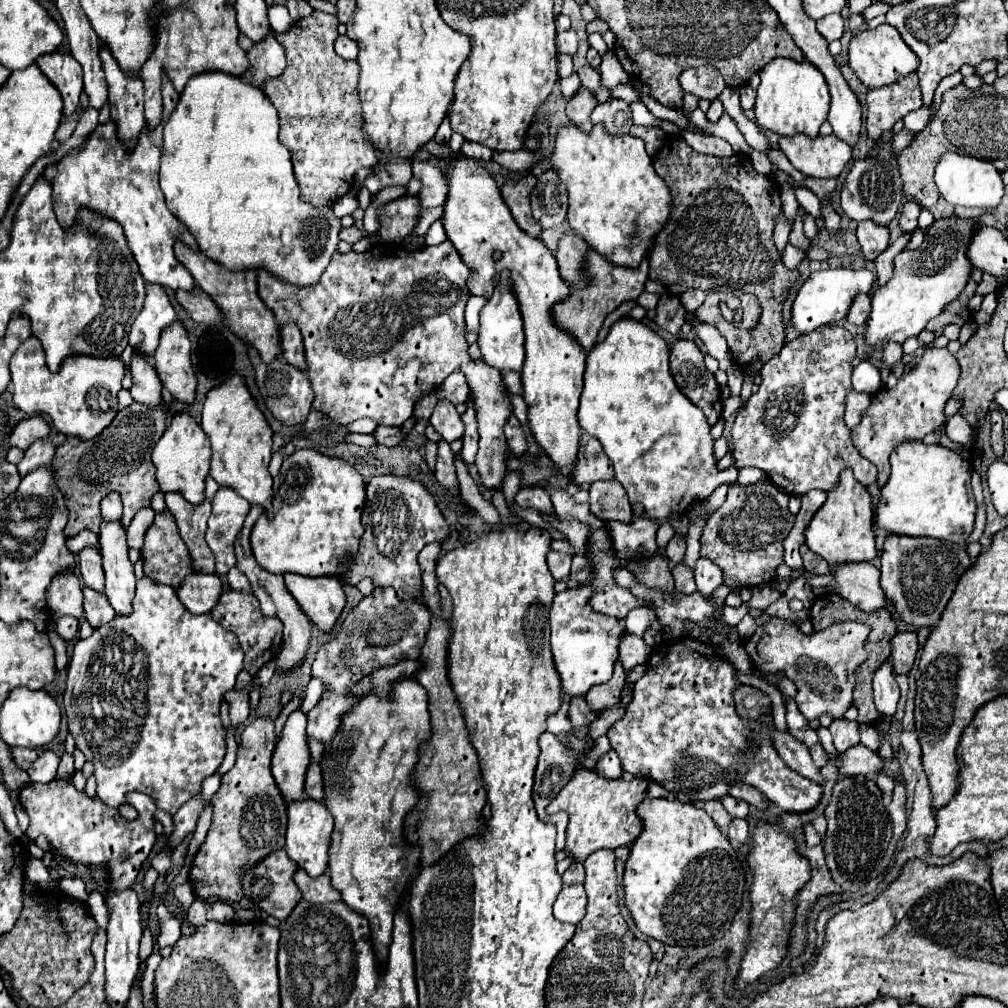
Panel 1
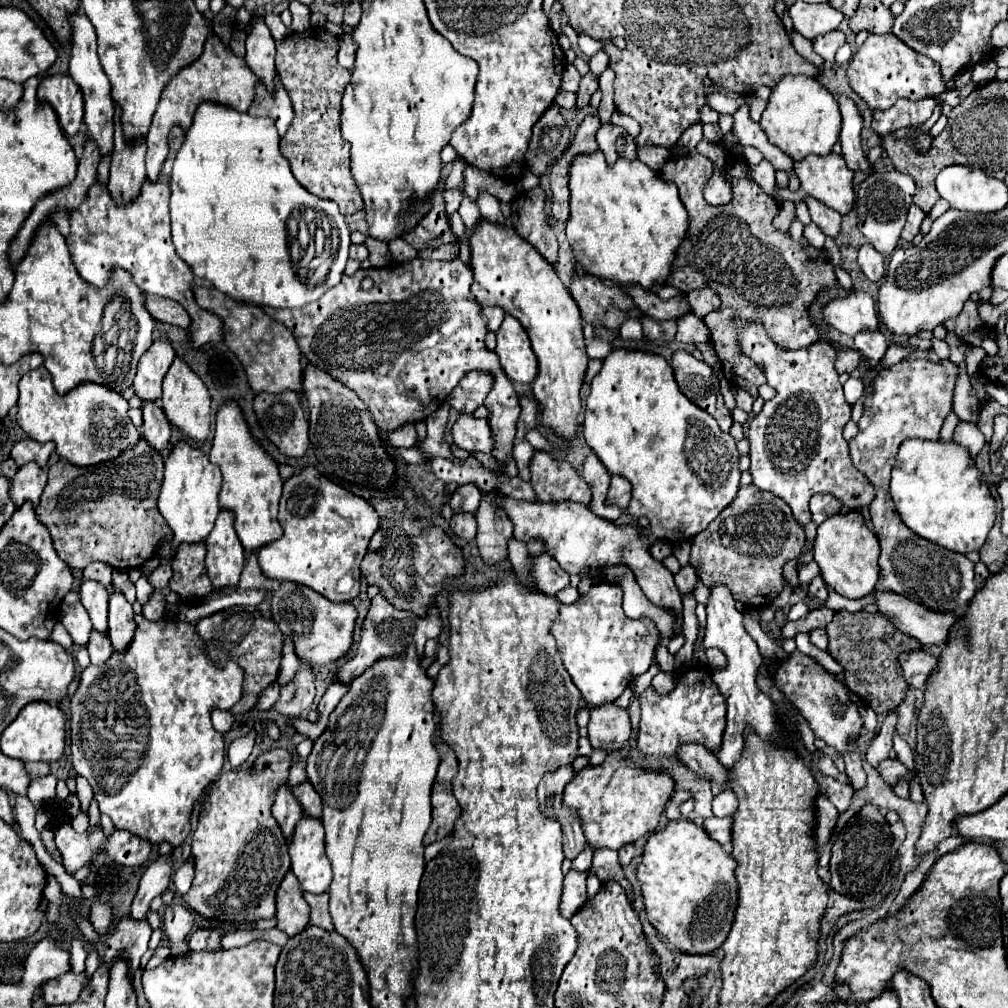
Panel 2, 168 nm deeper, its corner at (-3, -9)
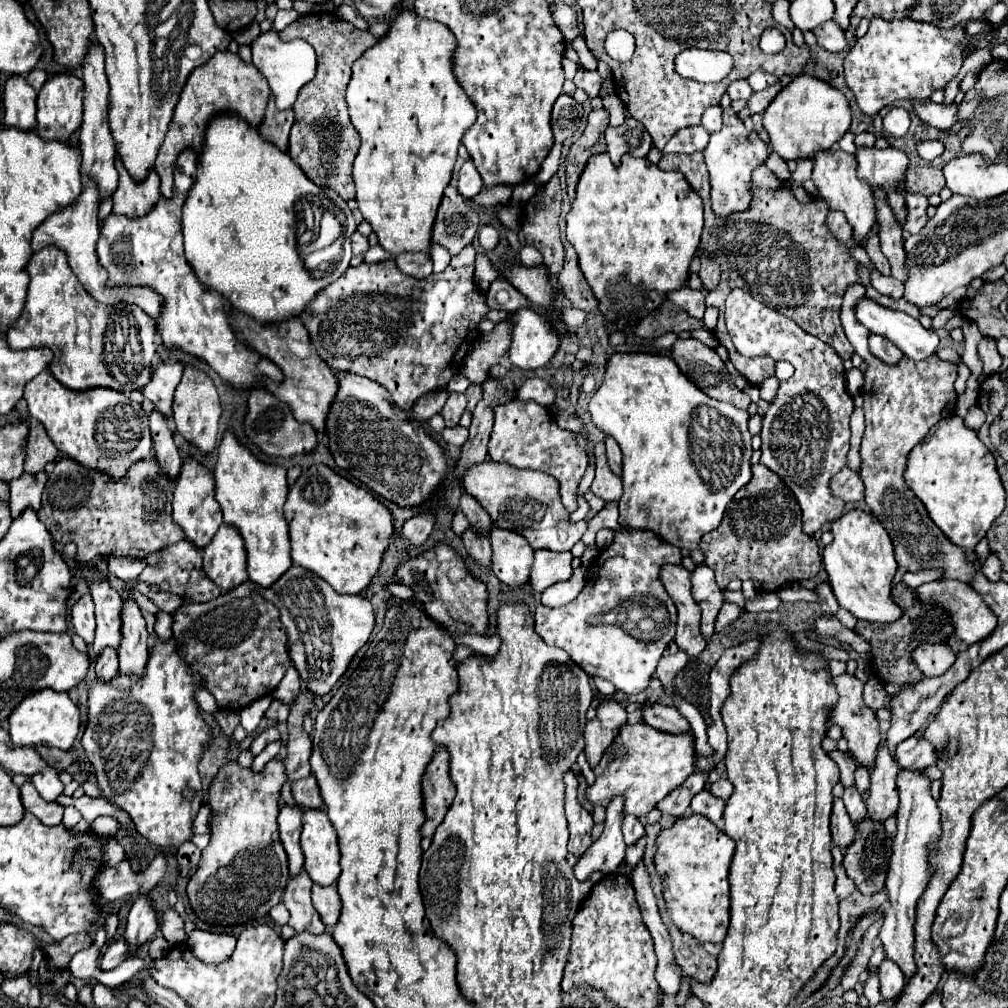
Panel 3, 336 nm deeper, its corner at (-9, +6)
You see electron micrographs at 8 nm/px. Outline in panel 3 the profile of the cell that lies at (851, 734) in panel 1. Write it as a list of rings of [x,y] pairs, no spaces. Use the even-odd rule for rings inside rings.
[[[859,765],[857,767],[857,773],[855,773],[855,787],[859,789],[859,793],[865,797],[867,795],[867,791],[869,791],[869,769],[867,767],[863,767],[863,765]]]

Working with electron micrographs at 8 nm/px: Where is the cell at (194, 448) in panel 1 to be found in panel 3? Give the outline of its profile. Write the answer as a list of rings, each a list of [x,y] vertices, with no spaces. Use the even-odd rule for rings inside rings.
[[[185,459],[181,467],[181,475],[175,483],[173,491],[173,521],[183,529],[185,539],[189,539],[197,549],[205,549],[207,543],[215,537],[217,529],[223,523],[223,515],[219,513],[219,503],[215,501],[215,481],[213,475],[201,467],[195,459]]]

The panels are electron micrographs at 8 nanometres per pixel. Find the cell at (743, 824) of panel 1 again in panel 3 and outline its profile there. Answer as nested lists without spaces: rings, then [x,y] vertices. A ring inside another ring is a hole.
[[[707,789],[699,791],[693,799],[691,799],[691,811],[697,815],[707,817],[709,821],[713,821],[719,829],[723,829],[723,809],[725,809],[725,801],[713,797]]]

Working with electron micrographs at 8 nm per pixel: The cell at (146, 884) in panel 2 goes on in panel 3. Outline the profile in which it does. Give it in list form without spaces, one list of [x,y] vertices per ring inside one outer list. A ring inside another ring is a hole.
[[[137,899],[135,905],[131,907],[129,919],[127,919],[127,929],[123,933],[129,951],[139,949],[141,945],[145,945],[153,933],[157,931],[157,917],[155,917],[155,909],[151,899]]]

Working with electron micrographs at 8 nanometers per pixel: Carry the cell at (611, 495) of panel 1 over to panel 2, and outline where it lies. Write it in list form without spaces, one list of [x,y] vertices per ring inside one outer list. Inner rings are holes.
[[[611,476],[611,486],[609,486],[609,498],[607,504],[619,506],[623,512],[627,512],[631,500],[631,484],[621,478],[621,476]]]

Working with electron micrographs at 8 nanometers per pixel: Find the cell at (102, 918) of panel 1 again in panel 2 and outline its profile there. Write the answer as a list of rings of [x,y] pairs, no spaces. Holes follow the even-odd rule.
[[[121,918],[111,934],[105,940],[105,960],[111,966],[117,956],[125,956],[129,960],[131,972],[139,968],[141,956],[149,948],[151,938],[151,926],[147,920],[133,920],[133,918]]]

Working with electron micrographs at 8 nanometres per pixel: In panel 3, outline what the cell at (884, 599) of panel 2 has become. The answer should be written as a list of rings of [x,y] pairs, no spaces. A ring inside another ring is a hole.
[[[943,579],[943,581],[935,581],[935,583],[927,583],[915,589],[917,597],[921,601],[929,601],[929,603],[937,603],[943,605],[951,617],[953,617],[953,625],[955,625],[955,635],[965,641],[967,645],[973,645],[977,641],[983,641],[985,637],[989,637],[995,631],[997,625],[997,617],[995,613],[991,613],[989,605],[983,601],[983,597],[967,583],[963,581],[951,581],[951,579]]]

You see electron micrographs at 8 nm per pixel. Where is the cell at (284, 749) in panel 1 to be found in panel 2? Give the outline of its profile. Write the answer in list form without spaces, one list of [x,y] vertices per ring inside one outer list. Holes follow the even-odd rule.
[[[285,782],[277,790],[277,796],[275,796],[275,802],[273,802],[273,816],[279,822],[281,830],[285,832],[287,840],[289,840],[291,834],[293,834],[295,822],[303,816],[301,804],[297,804],[297,800],[293,800],[293,788],[289,786],[289,782]]]

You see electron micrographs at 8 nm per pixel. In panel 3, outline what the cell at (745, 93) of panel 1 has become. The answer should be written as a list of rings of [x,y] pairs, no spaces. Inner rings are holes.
[[[775,83],[775,85],[771,85],[771,87],[767,87],[767,89],[759,91],[759,93],[753,93],[751,99],[747,101],[749,111],[751,111],[751,113],[763,113],[763,111],[769,107],[769,103],[777,97],[777,93],[779,93],[781,89],[783,89],[783,85],[781,85],[781,83]]]

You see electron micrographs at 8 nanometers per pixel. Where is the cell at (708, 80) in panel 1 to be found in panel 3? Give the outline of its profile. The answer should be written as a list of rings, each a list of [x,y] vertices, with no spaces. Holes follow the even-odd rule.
[[[741,79],[741,81],[733,81],[733,83],[729,85],[727,95],[729,95],[731,99],[745,99],[745,101],[747,101],[747,99],[753,95],[753,89],[749,87],[749,83],[747,83],[745,79]]]

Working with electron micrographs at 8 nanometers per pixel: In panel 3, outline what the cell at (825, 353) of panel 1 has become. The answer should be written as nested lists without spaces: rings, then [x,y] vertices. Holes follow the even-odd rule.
[[[733,289],[725,301],[725,323],[727,323],[727,331],[733,339],[735,349],[743,357],[769,355],[775,361],[789,361],[795,367],[795,375],[789,381],[781,383],[777,397],[773,399],[767,415],[763,417],[761,463],[767,465],[771,471],[775,471],[787,483],[787,487],[795,493],[801,505],[801,511],[803,511],[803,533],[815,537],[823,529],[825,523],[835,521],[845,513],[845,501],[837,499],[829,489],[831,477],[839,469],[845,467],[847,453],[849,453],[849,417],[853,411],[853,399],[845,387],[843,361],[833,351],[833,347],[825,345],[821,339],[803,331],[789,317],[761,305],[759,301],[755,301],[749,293],[741,289]]]

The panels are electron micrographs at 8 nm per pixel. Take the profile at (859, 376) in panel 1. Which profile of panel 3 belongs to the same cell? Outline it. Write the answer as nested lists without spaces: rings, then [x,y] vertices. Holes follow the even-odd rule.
[[[851,369],[847,371],[847,391],[851,397],[859,395],[861,393],[861,387],[863,387],[863,373],[859,369]]]

